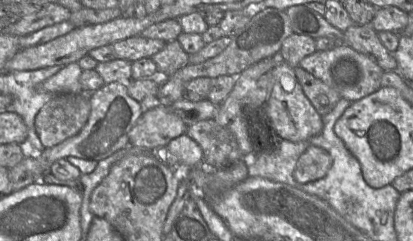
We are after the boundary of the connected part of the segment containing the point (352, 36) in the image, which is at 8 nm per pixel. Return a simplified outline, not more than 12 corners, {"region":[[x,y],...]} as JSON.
{"region":[[353,24],[344,42],[372,58],[397,71],[394,54],[370,25]]}

